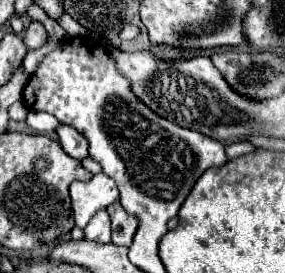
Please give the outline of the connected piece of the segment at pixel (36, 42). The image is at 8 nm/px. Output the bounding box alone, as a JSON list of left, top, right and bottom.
[23,21,47,49]

